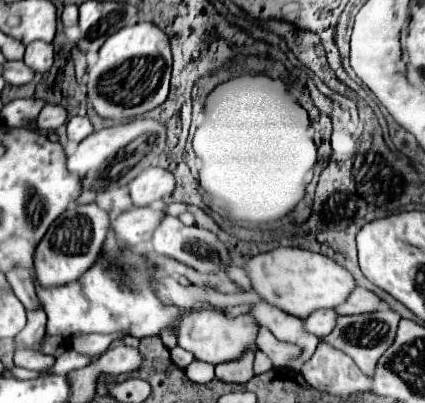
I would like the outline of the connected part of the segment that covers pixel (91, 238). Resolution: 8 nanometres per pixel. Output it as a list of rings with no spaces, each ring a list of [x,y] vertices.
[[[95,203],[75,205],[59,215],[41,243],[35,249],[35,271],[41,285],[65,285],[73,279],[79,279],[97,259],[105,235],[109,231],[109,215],[99,209]]]

